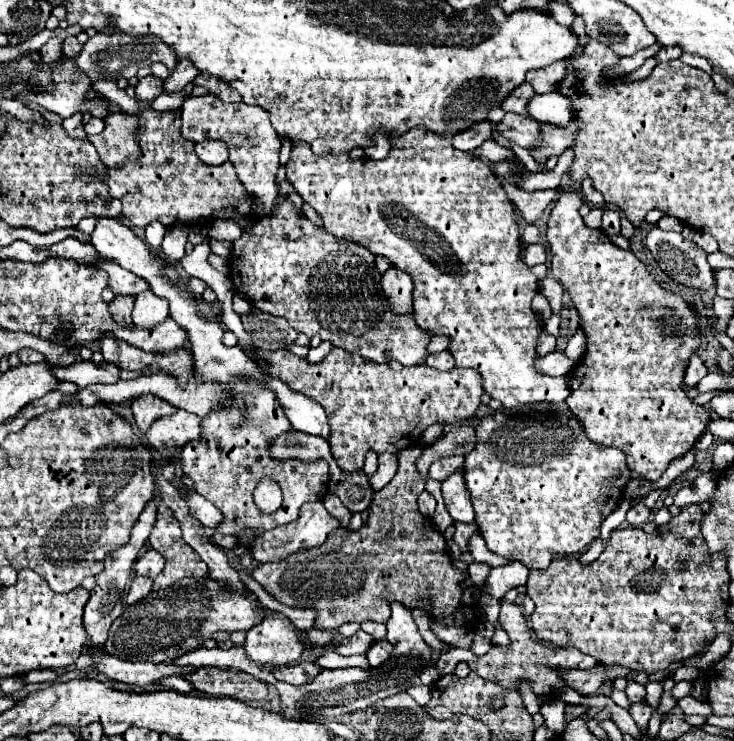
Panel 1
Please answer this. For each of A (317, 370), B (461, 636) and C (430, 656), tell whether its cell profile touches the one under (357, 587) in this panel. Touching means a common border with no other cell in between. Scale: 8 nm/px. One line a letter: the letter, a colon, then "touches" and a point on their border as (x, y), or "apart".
A: touches (407, 447)
B: touches (460, 626)
C: touches (399, 603)

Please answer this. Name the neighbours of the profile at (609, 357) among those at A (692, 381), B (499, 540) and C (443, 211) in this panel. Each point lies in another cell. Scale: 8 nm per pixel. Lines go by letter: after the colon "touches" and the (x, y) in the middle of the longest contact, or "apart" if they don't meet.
A: touches (686, 369)
B: touches (602, 445)
C: touches (569, 387)

